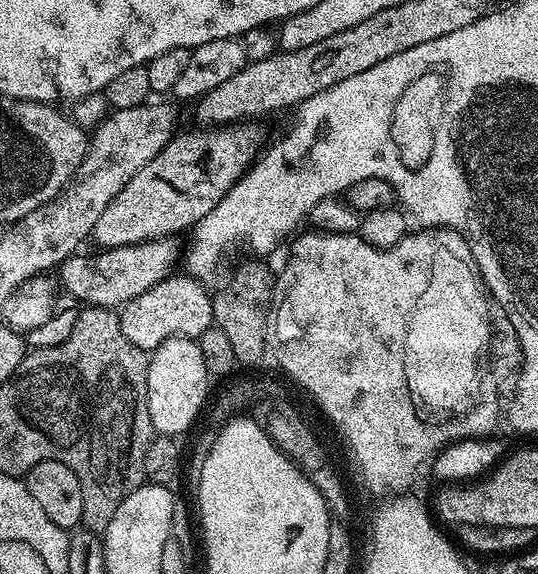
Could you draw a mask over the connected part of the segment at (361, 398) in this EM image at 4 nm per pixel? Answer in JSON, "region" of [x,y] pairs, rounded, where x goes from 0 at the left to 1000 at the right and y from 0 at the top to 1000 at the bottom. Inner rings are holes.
{"region":[[[836,395],[773,401],[753,409],[747,420],[740,420],[740,427],[725,434],[703,434],[673,420],[662,406],[639,408],[572,399],[567,409],[552,408],[541,418],[543,446],[537,448],[528,474],[517,479],[517,493],[520,486],[522,500],[520,507],[517,500],[517,526],[502,556],[515,566],[519,578],[520,618],[528,632],[520,646],[535,657],[550,653],[546,667],[559,683],[574,681],[580,686],[582,699],[602,714],[604,726],[625,742],[626,754],[639,763],[641,775],[654,784],[678,838],[695,854],[721,855],[719,859],[757,857],[764,850],[758,847],[773,834],[773,819],[788,805],[807,801],[833,774],[853,765],[879,765],[885,756],[907,751],[907,746],[914,744],[922,726],[924,667],[929,667],[929,657],[939,655],[946,641],[959,634],[961,620],[944,563],[926,545],[926,566],[918,566],[900,519],[894,519],[901,502],[888,491],[888,479],[877,456],[877,436],[870,432],[862,411]]]}

